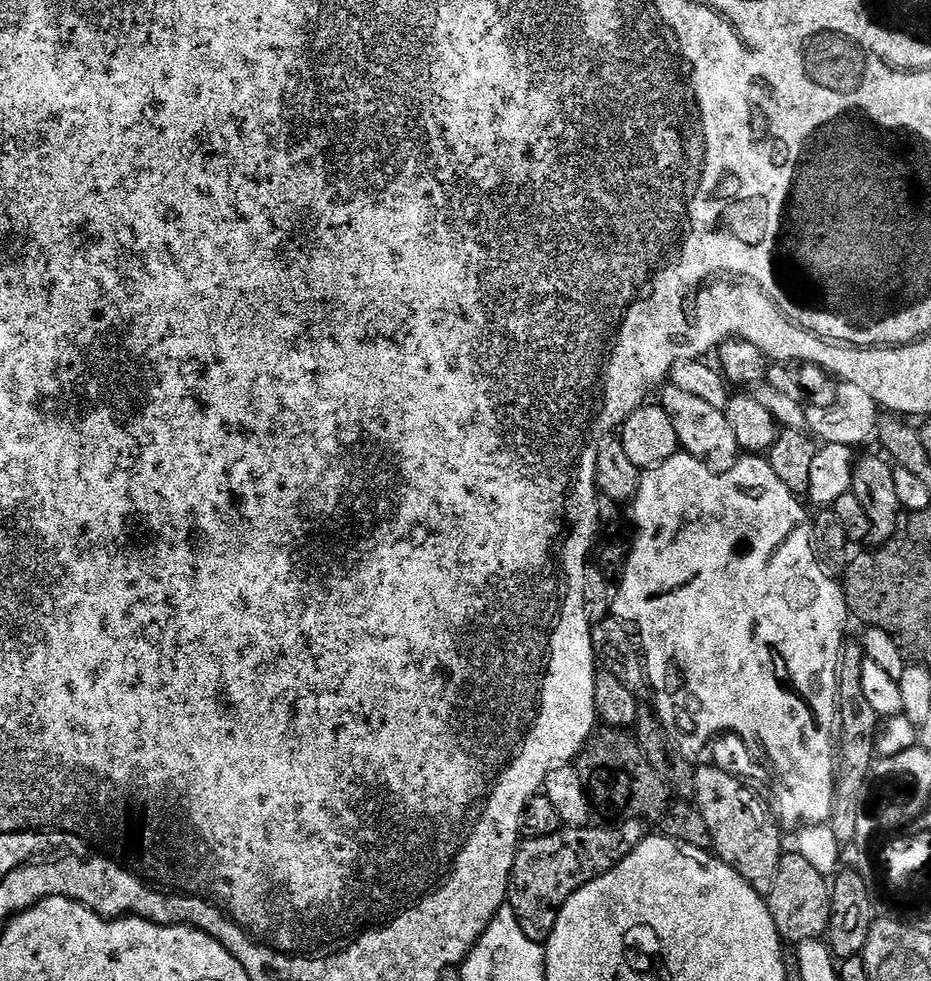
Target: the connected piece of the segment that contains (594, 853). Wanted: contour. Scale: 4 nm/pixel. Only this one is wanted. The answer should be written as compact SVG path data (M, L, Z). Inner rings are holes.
M621 819L612 823L616 824L604 824L601 828L564 826L549 836L525 839L516 849L506 904L514 910L518 926L522 926L522 934L526 934L530 942L547 944L554 922L558 922L558 914L570 897L582 890L582 886L614 870L614 866L622 863L644 841L645 821Z

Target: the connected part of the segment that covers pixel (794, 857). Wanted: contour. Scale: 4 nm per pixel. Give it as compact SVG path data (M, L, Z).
M795 850L785 851L778 862L778 875L774 877L774 886L766 894L768 909L774 918L774 926L780 932L781 941L790 943L792 946L799 946L807 940L819 940L828 931L830 914L832 913L832 890L829 881L806 858L802 858Z

